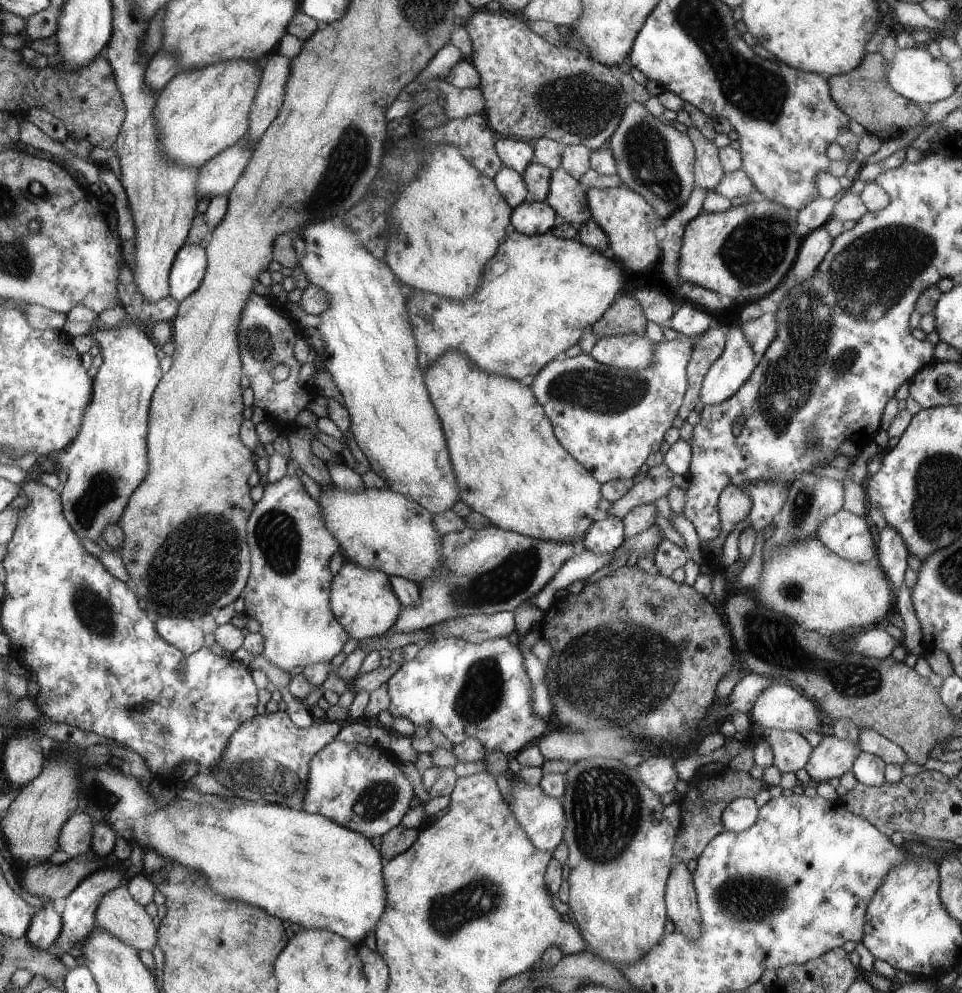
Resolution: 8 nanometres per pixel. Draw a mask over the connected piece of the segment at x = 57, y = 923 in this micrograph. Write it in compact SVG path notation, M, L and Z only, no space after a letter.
M44 901L46 907L34 913L29 932L24 937L39 951L49 950L50 946L60 936L62 917L52 901Z

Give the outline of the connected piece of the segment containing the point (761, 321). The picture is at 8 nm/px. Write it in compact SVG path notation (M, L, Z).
M767 312L763 313L757 320L741 324L745 330L746 338L758 356L762 357L771 342L777 337L778 323L777 314Z

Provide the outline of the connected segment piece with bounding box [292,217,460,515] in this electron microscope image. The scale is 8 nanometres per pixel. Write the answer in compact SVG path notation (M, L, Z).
M340 217L327 219L326 221L319 220L317 223L310 223L299 231L295 231L292 236L297 255L299 256L298 265L303 268L311 284L323 288L323 291L326 291L331 298L330 306L319 314L321 318L320 325L314 329L320 330L320 334L326 342L326 359L322 360L322 362L333 378L334 384L338 387L340 394L342 394L342 398L345 400L346 408L351 416L350 429L354 433L360 450L362 450L364 456L366 456L366 460L368 460L371 469L385 480L388 488L402 493L413 501L417 501L418 504L429 509L434 515L444 511L450 511L454 504L460 500L460 485L457 483L456 475L454 474L447 447L447 440L440 419L438 418L438 414L436 414L436 410L434 410L434 405L430 402L430 398L428 398L425 380L422 380L422 378L424 378L424 372L420 365L420 359L418 358L417 339L413 333L408 301L406 300L406 296L404 296L405 292L403 290L407 286L400 286L399 280L396 274L394 274L393 269L391 269L385 261L378 260L372 253L368 252L365 246L361 244L360 238L358 238L356 233L349 228L349 225L346 225L344 221L340 220Z

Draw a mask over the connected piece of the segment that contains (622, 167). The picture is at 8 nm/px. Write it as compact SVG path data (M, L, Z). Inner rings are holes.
M630 100L625 114L607 147L616 160L617 179L640 196L645 196L665 220L684 206L696 187L694 145L674 126L658 122L645 103Z

